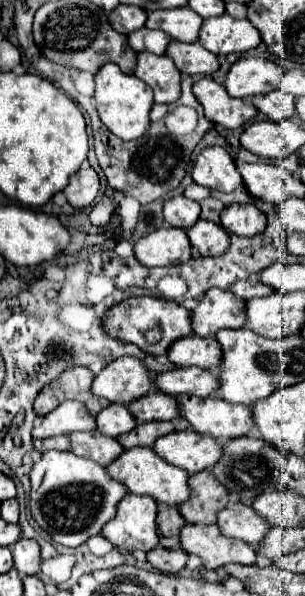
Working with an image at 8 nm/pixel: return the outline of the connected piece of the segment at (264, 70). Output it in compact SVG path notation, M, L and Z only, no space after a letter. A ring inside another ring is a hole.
M239 58L227 74L225 90L233 98L267 94L279 86L281 68L265 58Z

